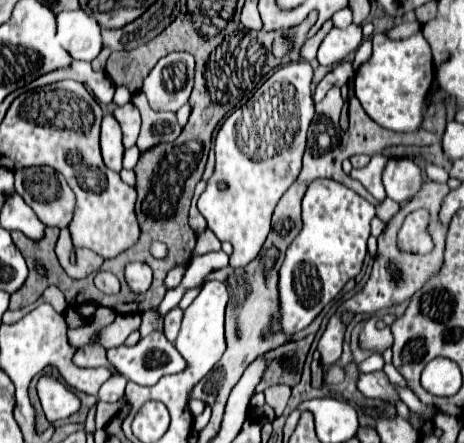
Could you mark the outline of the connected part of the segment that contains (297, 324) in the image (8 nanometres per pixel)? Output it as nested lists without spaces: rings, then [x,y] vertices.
[[[314,180],[302,200],[302,230],[286,250],[280,268],[280,328],[284,336],[304,330],[320,310],[354,278],[366,258],[366,240],[370,220],[376,216],[374,206],[354,190],[332,180]]]

